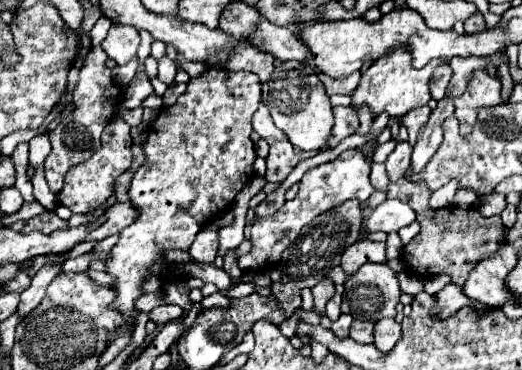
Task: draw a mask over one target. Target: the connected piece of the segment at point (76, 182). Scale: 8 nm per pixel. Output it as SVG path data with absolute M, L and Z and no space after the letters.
M113 119L103 135L101 135L101 149L85 163L73 167L67 177L65 177L65 185L59 193L59 203L67 205L73 213L87 213L89 209L97 207L99 203L107 201L113 195L113 181L131 165L133 157L131 157L131 135L129 135L129 125L123 119Z

